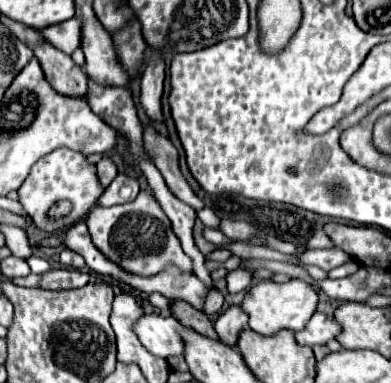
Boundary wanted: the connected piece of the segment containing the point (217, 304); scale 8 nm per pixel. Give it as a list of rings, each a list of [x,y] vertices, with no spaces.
[[[211,288],[207,294],[207,302],[205,302],[205,314],[211,316],[215,312],[219,312],[223,306],[223,294],[217,288]]]

